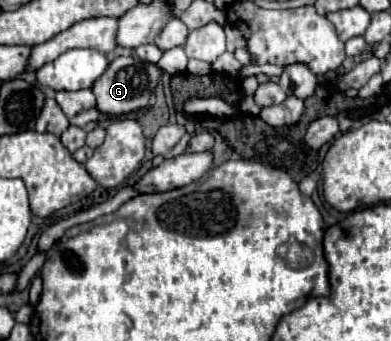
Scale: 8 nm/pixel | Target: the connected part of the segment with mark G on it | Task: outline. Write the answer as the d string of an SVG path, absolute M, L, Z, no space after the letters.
M118 56L114 62L110 62L108 70L92 86L92 90L98 98L96 108L100 112L112 114L112 116L120 116L120 114L128 114L138 108L144 108L148 104L148 98L154 92L156 84L160 82L160 76L162 76L162 70L156 64L138 60L138 56Z

